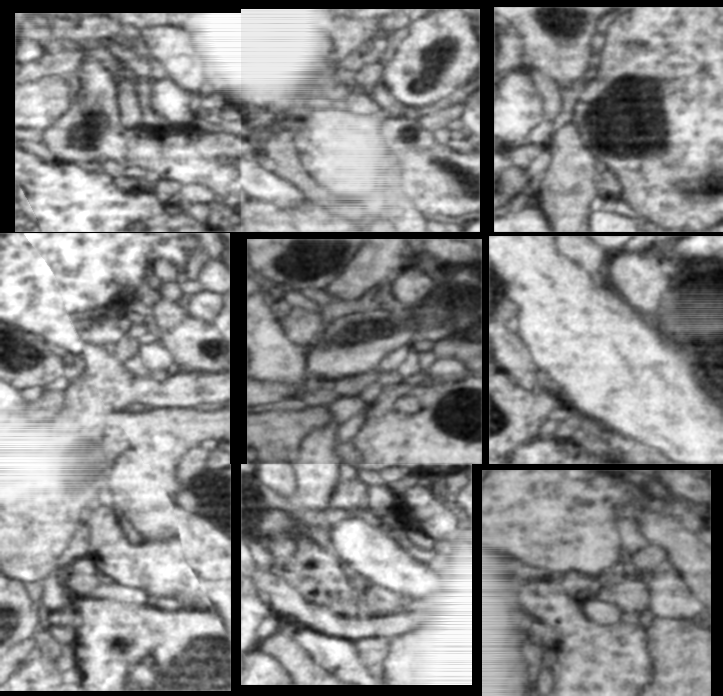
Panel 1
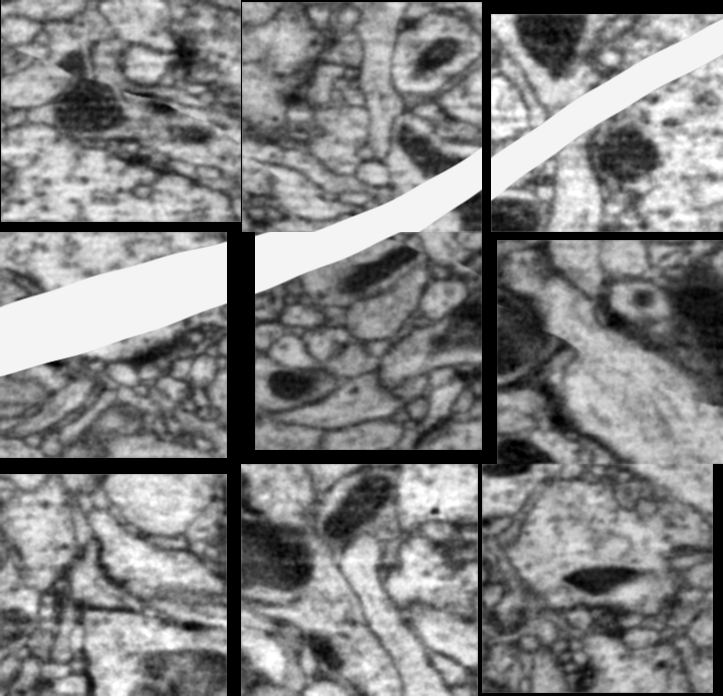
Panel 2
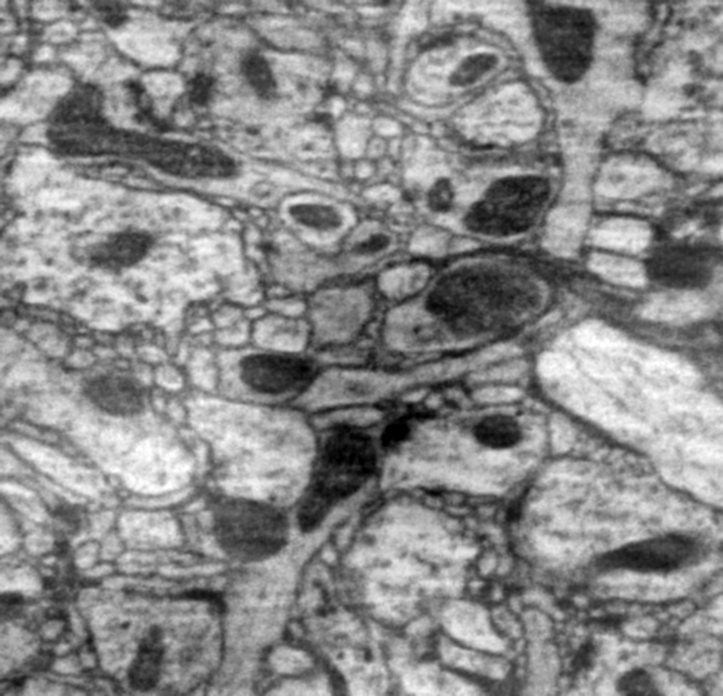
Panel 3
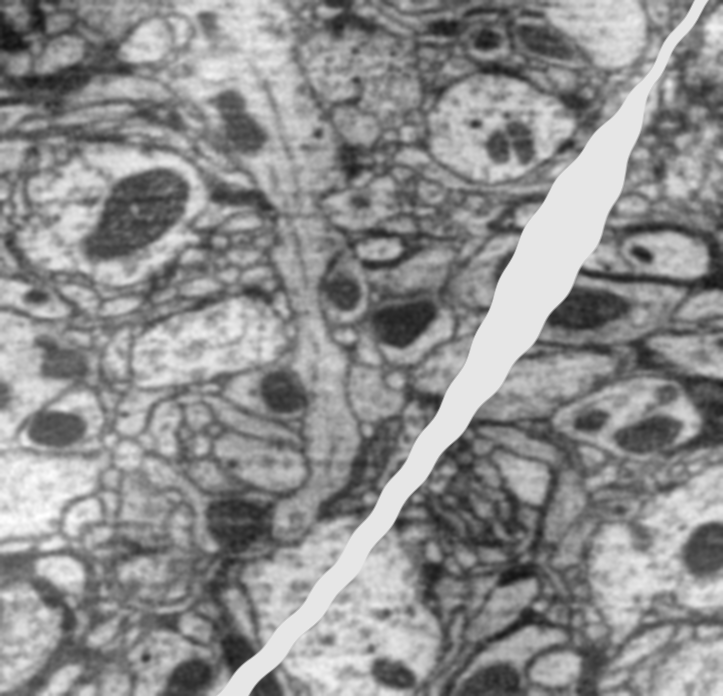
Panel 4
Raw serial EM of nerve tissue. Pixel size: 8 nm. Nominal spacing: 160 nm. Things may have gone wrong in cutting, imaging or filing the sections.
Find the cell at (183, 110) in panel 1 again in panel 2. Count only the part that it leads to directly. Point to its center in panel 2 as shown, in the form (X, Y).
(144, 67)

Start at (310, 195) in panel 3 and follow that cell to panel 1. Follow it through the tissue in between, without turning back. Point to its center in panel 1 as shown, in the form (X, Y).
(244, 173)

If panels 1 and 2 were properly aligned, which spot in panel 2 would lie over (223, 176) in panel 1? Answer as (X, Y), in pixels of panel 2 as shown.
(221, 156)

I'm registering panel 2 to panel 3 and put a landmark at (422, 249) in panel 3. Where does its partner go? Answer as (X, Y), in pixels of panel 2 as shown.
(431, 247)

